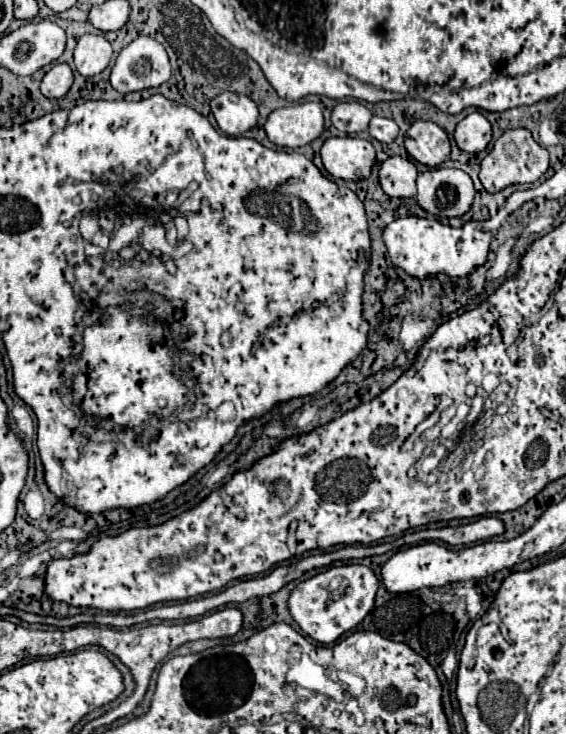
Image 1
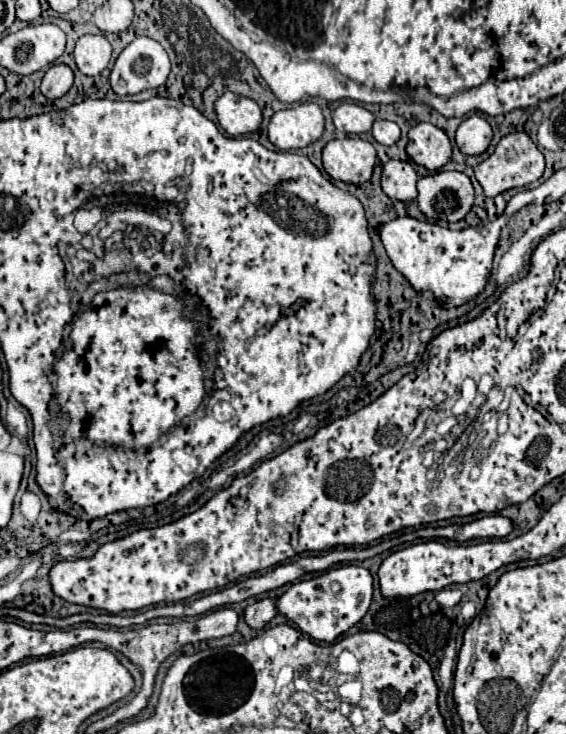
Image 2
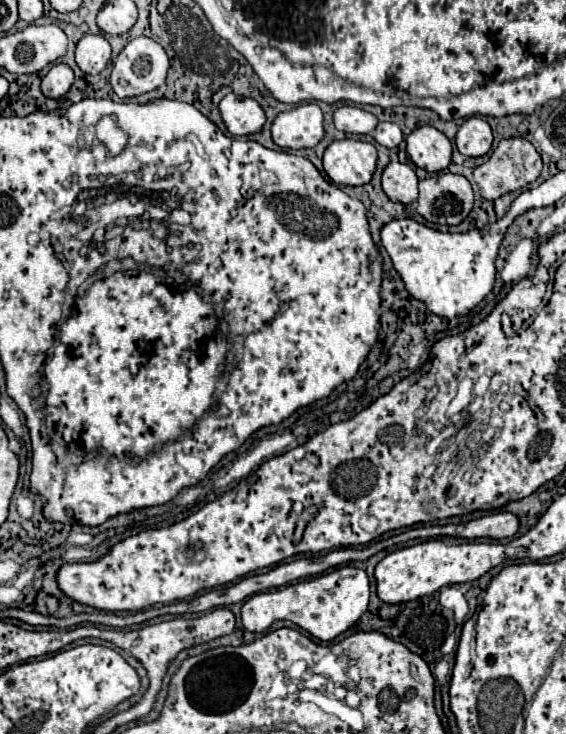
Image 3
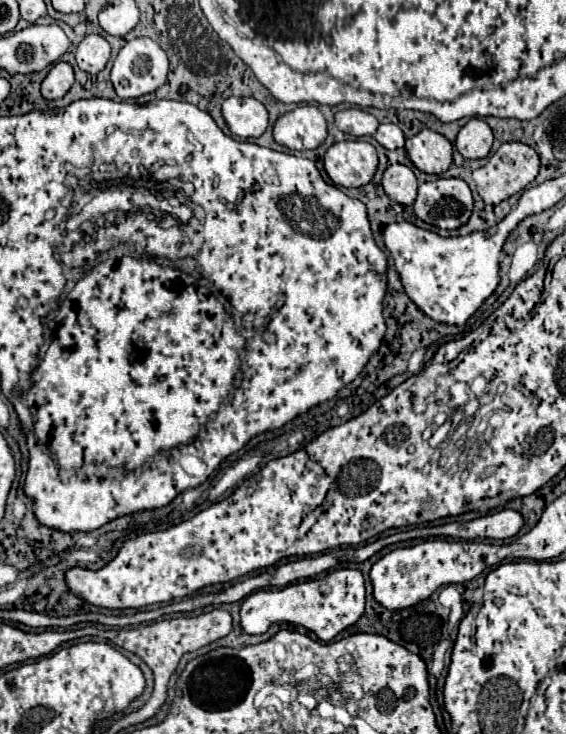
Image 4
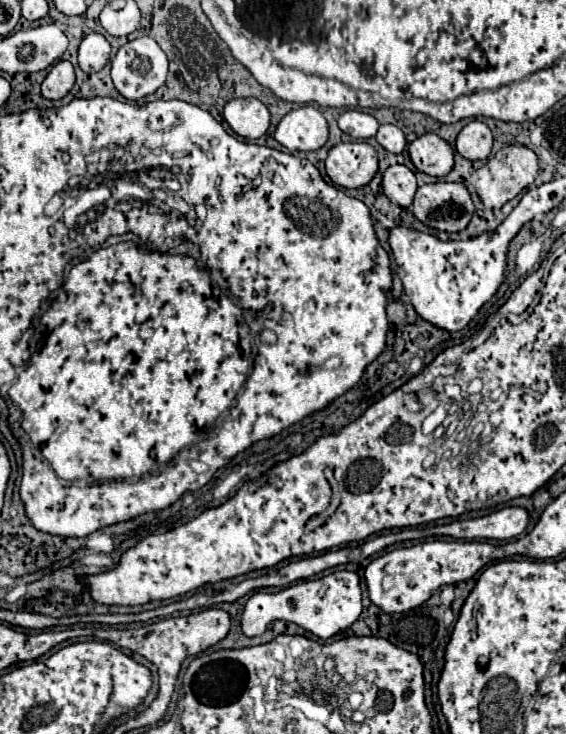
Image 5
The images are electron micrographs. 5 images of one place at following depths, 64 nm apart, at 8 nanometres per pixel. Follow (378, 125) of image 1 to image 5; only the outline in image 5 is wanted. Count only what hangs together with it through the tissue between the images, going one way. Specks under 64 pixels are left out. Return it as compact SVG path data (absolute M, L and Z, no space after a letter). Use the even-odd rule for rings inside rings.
M382 124L376 134L376 140L382 148L386 148L388 152L394 152L394 154L400 154L406 146L404 132L394 124Z

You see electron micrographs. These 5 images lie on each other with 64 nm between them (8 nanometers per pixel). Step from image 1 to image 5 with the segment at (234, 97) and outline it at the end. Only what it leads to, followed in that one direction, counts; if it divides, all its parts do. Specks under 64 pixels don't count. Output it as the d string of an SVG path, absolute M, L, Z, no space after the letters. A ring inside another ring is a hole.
M256 98L230 100L224 106L224 120L238 136L248 140L256 140L264 136L270 126L268 108Z

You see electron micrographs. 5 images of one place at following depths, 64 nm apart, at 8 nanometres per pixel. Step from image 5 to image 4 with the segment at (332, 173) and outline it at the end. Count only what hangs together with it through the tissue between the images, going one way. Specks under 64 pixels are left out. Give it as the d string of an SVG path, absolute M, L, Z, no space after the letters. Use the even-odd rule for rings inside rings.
M344 140L328 148L324 170L336 186L364 186L372 180L378 168L376 148L362 140Z

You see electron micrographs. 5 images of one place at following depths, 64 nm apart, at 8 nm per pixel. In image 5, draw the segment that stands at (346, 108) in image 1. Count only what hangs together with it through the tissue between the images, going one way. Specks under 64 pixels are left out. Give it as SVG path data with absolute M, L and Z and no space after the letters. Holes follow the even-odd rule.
M346 110L340 118L338 118L338 126L342 132L350 134L352 138L370 138L370 136L376 136L380 124L378 120L368 114L368 112L362 112L362 110Z

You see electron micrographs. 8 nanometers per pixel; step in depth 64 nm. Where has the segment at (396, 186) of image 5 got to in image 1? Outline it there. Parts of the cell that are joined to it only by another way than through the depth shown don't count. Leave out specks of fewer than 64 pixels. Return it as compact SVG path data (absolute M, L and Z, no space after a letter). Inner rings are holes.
M392 156L380 166L380 186L390 198L414 198L416 176L418 170L408 158Z

